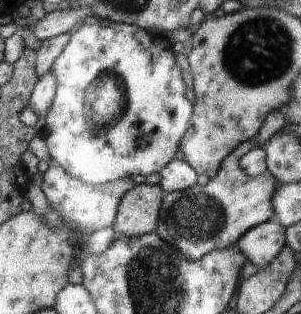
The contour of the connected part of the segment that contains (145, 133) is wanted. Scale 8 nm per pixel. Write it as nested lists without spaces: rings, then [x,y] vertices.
[[[113,21],[94,25],[82,24],[76,32],[70,33],[68,45],[60,52],[60,56],[54,60],[51,67],[52,78],[56,80],[56,91],[52,106],[45,116],[46,126],[42,132],[44,143],[49,151],[49,159],[58,164],[69,176],[96,186],[125,177],[131,178],[138,175],[147,177],[150,174],[160,173],[160,170],[167,166],[170,160],[179,157],[180,140],[184,137],[193,112],[192,104],[184,98],[186,86],[182,82],[182,70],[174,62],[174,55],[171,42],[164,36],[159,36],[134,24],[114,23]]]

